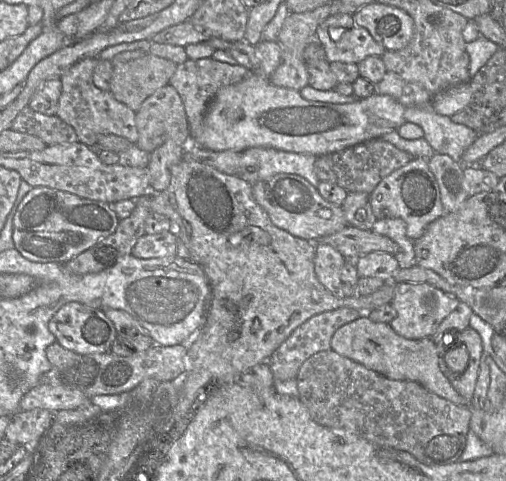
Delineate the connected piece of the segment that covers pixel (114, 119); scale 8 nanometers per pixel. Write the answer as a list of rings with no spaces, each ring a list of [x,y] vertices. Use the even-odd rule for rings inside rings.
[[[98,57],[83,59],[61,76],[62,91],[56,116],[72,126],[79,142],[86,146],[96,146],[98,138],[106,134],[124,137],[136,145],[139,140],[136,112],[116,100],[111,92],[105,92],[94,84],[93,74],[98,59]]]

